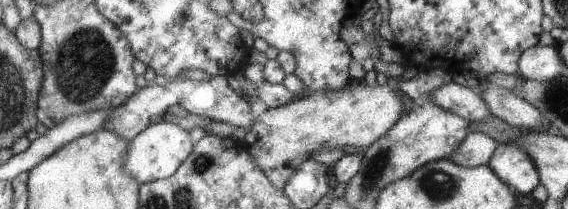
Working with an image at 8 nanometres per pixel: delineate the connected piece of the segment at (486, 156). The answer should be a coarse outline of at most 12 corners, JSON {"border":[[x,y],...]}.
{"border":[[469,132],[447,158],[475,167],[488,163],[499,142],[483,132]]}

